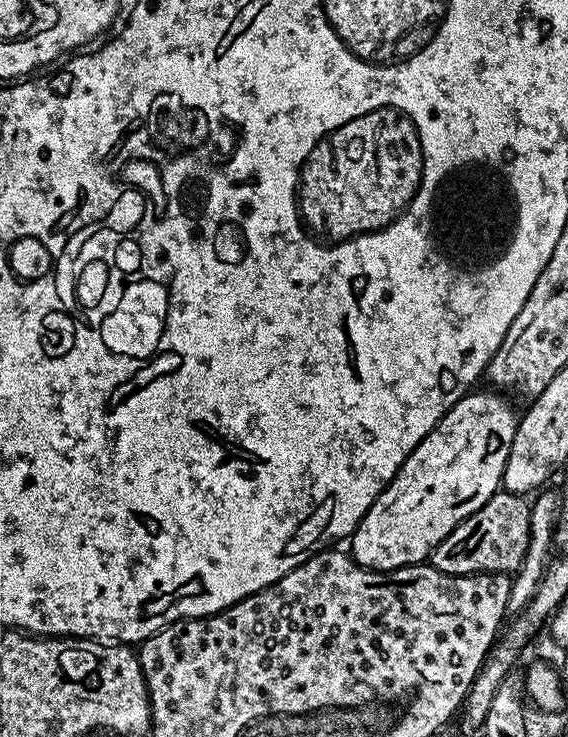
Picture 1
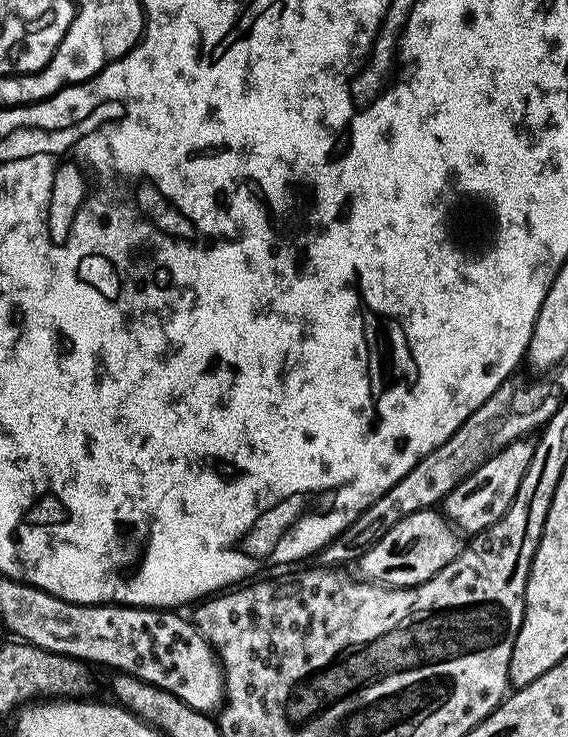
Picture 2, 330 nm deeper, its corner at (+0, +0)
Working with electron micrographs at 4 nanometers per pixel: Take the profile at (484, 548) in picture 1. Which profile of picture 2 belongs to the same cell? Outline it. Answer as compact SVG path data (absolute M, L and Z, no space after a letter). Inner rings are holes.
M436 510L404 516L402 522L392 524L389 529L373 548L365 547L364 553L358 557L360 572L364 575L361 577L373 584L390 588L415 588L438 574L438 570L445 568L462 551L461 537L454 531L453 525Z

